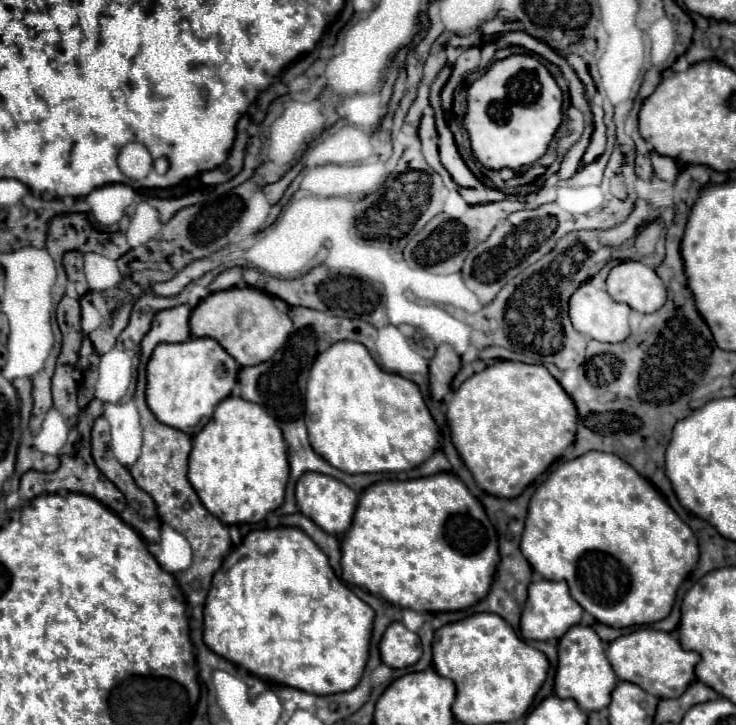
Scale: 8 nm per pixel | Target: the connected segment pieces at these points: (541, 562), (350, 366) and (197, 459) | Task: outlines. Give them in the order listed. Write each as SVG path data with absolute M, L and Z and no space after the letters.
M587 452L575 460L567 460L561 462L549 476L547 480L535 490L535 494L531 496L529 502L529 514L525 520L525 530L521 536L521 552L527 558L527 562L531 564L531 568L541 574L545 580L565 580L569 586L569 592L573 596L573 600L577 600L577 604L589 612L597 622L613 626L613 628L629 628L629 626L645 626L645 624L653 624L659 622L663 618L669 616L673 602L675 602L675 594L677 588L681 586L681 582L689 576L689 572L693 570L693 566L697 564L699 558L699 550L697 550L697 538L691 532L691 528L671 510L671 506L665 502L665 498L659 494L659 490L647 482L643 476L639 476L627 462L623 462L617 454L607 454L607 452Z
M337 342L309 369L305 424L315 452L347 472L403 472L437 450L437 424L415 382L383 372L359 342Z
M227 396L221 400L211 416L211 420L205 424L205 428L193 436L193 450L189 454L189 472L187 478L191 486L195 486L195 492L203 506L217 516L223 524L255 524L261 522L269 512L277 510L283 504L285 496L285 484L289 478L289 462L287 462L287 444L283 440L281 428L277 426L277 420L267 414L259 404Z

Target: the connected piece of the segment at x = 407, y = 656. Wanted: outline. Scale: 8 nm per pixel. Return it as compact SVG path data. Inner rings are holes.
M393 622L379 644L381 660L389 668L405 668L421 658L421 642L415 632L409 632L401 622Z

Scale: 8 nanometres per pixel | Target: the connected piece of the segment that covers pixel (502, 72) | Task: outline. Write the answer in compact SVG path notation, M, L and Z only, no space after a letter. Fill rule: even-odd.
M517 54L493 62L489 70L481 78L477 78L467 90L467 114L463 118L463 126L469 132L475 158L489 170L501 168L517 170L521 166L533 164L545 154L555 130L561 124L561 104L563 104L561 88L537 58Z

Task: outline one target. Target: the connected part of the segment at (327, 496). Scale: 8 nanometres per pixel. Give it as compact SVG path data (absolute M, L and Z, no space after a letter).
M305 472L299 480L297 480L297 488L295 488L295 498L297 498L297 506L299 510L311 518L319 528L323 528L329 534L343 534L347 532L347 528L351 526L353 520L353 512L355 512L355 504L357 504L357 494L345 486L343 482L327 476L327 474L319 474L319 472Z

